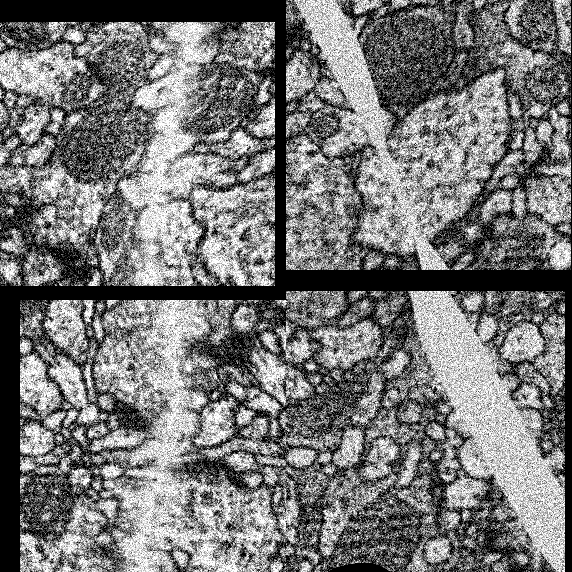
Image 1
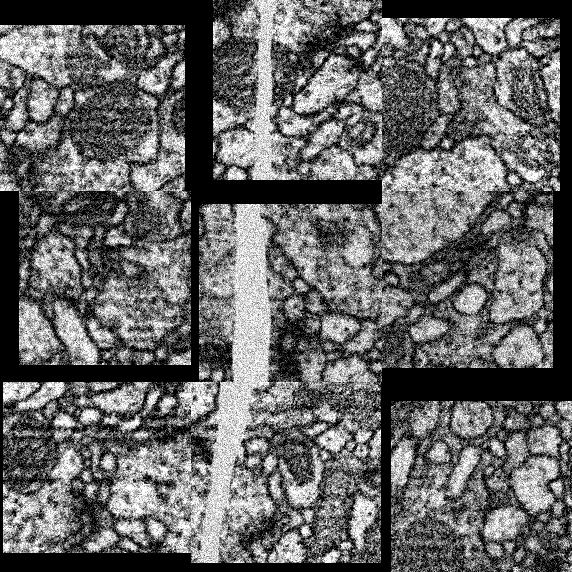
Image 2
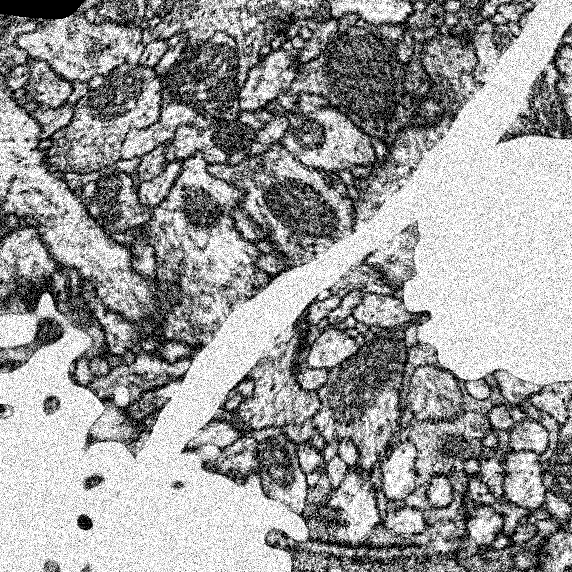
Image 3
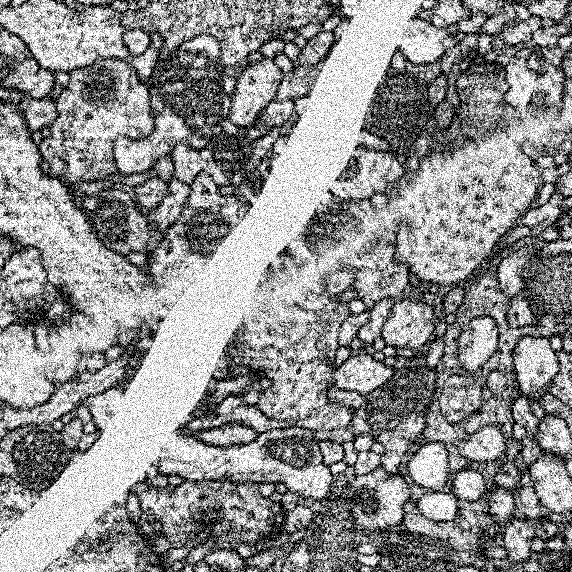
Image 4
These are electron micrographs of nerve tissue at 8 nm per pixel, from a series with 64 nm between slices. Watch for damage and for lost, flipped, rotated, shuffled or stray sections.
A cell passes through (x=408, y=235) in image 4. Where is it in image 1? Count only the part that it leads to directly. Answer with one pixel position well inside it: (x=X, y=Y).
(x=423, y=178)

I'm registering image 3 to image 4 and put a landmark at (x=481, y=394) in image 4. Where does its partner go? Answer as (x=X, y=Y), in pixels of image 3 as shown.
(x=455, y=393)

